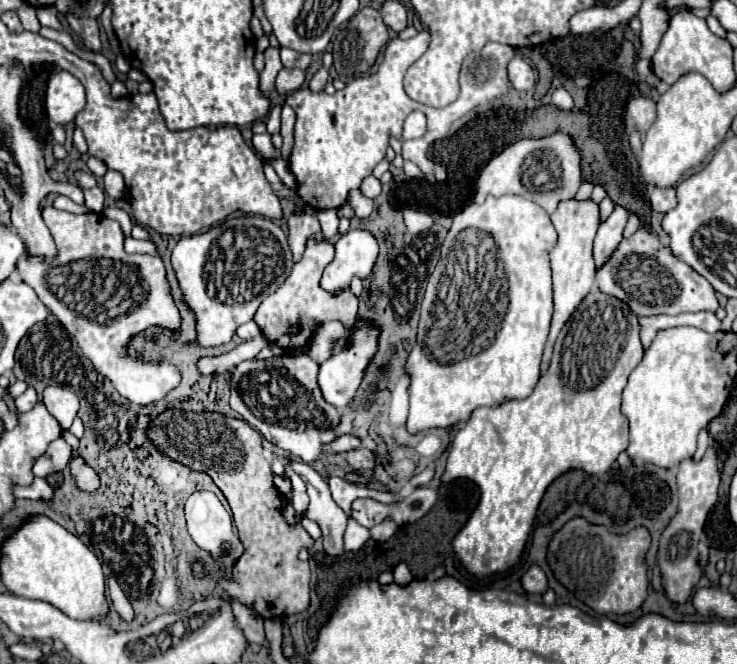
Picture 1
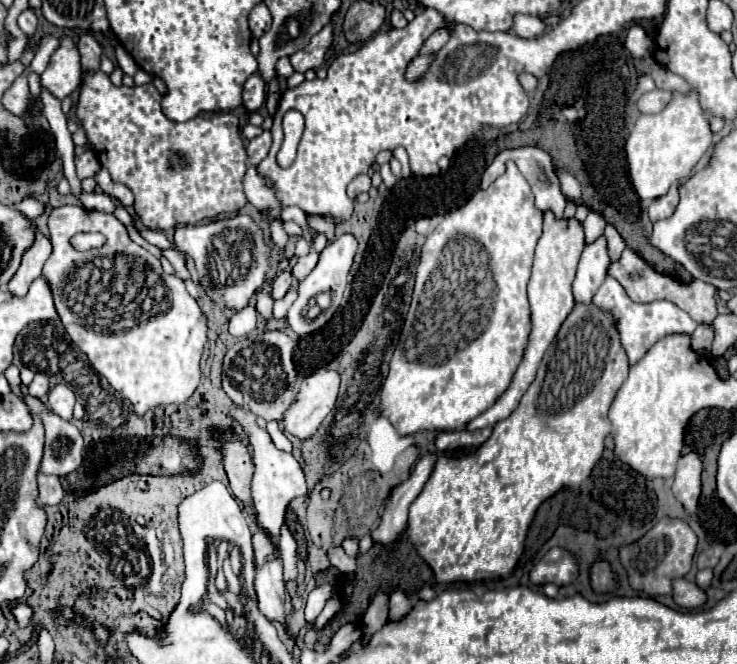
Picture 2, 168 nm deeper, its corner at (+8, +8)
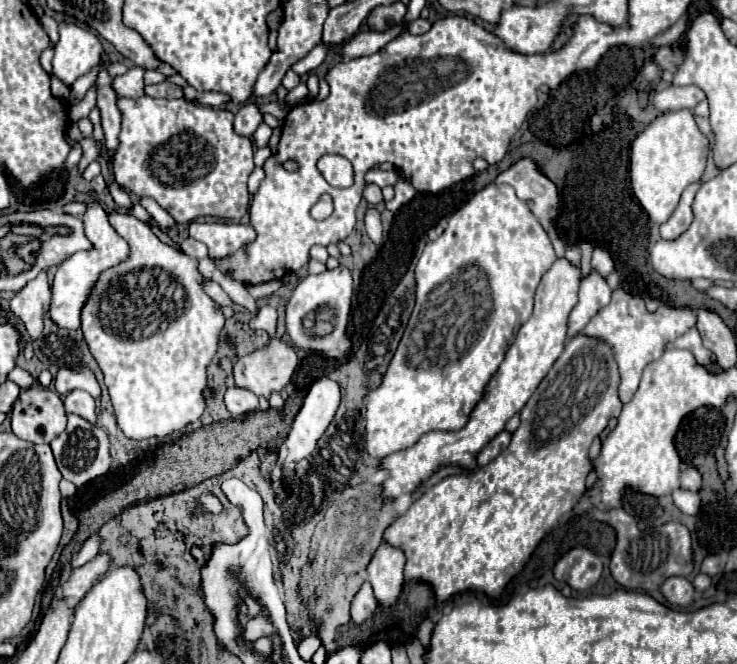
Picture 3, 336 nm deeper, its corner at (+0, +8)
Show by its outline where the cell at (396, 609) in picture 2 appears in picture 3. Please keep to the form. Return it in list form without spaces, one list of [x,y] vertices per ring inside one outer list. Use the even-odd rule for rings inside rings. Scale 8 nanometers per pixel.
[[[424,618],[424,620],[418,624],[418,628],[414,630],[414,636],[416,636],[422,644],[426,644],[426,648],[428,648],[428,640],[430,640],[432,626],[434,626],[434,622],[432,622],[430,618]]]

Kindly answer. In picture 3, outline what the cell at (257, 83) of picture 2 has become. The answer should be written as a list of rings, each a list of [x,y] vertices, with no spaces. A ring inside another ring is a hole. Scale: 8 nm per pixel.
[[[248,102],[248,104],[244,104],[244,106],[236,112],[234,128],[236,128],[236,132],[240,132],[242,136],[252,136],[260,122],[262,122],[262,114],[260,114],[256,102]]]

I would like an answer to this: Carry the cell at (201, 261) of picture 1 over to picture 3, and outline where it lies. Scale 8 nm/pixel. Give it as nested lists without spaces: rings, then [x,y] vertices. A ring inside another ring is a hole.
[[[192,222],[190,238],[208,246],[208,252],[214,260],[222,260],[232,256],[236,250],[252,244],[256,240],[256,232],[250,224],[234,224],[234,222]]]

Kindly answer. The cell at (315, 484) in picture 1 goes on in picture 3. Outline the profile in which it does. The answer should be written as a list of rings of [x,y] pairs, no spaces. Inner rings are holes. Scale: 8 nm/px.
[[[368,580],[360,586],[360,590],[356,592],[356,596],[352,598],[352,604],[350,604],[350,616],[352,616],[352,622],[354,624],[362,624],[364,620],[372,618],[376,610],[376,598],[372,594],[372,586],[368,584]]]

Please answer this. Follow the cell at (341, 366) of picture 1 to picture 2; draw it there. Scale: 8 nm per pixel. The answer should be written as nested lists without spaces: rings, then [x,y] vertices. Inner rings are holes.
[[[336,372],[308,374],[296,392],[296,400],[284,414],[284,432],[298,440],[308,440],[316,434],[320,422],[336,404],[340,376]]]

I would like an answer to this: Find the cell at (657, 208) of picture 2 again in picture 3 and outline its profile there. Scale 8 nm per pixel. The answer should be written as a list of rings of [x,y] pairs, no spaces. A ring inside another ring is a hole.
[[[702,182],[690,184],[690,186],[682,192],[680,204],[678,204],[678,206],[676,206],[676,210],[672,212],[672,216],[670,216],[664,224],[660,224],[660,234],[662,234],[662,238],[672,240],[672,238],[680,236],[680,234],[688,228],[688,224],[692,222],[692,210],[690,210],[690,204],[692,204],[694,194],[698,192],[700,184],[702,184]]]

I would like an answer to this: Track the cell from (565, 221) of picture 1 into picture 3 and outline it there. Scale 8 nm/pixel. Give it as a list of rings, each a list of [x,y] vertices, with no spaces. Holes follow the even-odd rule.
[[[558,258],[550,266],[550,270],[542,276],[538,284],[532,318],[520,328],[514,344],[510,346],[504,362],[498,368],[498,374],[488,384],[486,394],[474,408],[468,424],[456,432],[424,434],[412,448],[386,456],[382,460],[382,466],[388,468],[392,476],[384,482],[384,496],[396,498],[400,494],[412,494],[420,482],[424,482],[434,470],[440,468],[440,464],[460,464],[470,470],[476,466],[474,456],[480,452],[480,448],[484,448],[496,434],[500,434],[504,424],[524,408],[528,398],[534,394],[538,384],[556,362],[556,358],[562,354],[568,332],[568,316],[576,306],[580,280],[580,268],[566,258]]]

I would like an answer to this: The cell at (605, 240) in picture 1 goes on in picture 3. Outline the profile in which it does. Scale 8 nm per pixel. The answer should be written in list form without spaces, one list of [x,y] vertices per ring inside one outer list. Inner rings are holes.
[[[590,270],[590,274],[582,280],[580,284],[580,294],[578,294],[578,304],[570,314],[568,320],[568,338],[584,330],[588,320],[604,306],[608,304],[612,294],[612,288],[608,286],[606,278],[600,276],[596,270]]]

